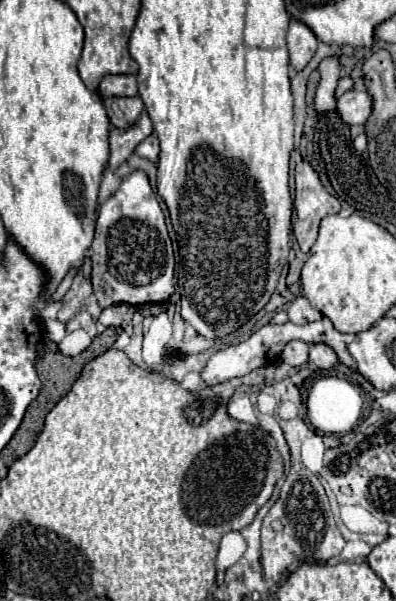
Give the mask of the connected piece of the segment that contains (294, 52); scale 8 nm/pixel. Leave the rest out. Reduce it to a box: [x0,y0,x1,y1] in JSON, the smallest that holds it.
[287,18,319,70]

